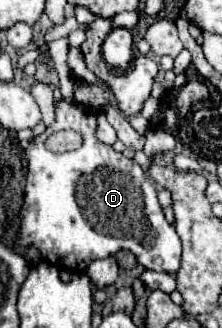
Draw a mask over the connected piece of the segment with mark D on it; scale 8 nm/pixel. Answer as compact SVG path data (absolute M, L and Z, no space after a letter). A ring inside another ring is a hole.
M64 100L54 102L56 120L46 128L42 136L36 136L34 142L26 148L28 156L28 178L26 178L26 196L22 206L22 224L18 244L36 246L46 262L56 262L58 268L68 268L70 272L84 272L90 262L98 258L114 256L118 250L132 250L138 262L154 272L176 274L180 268L180 238L172 224L166 222L164 212L156 198L154 180L144 174L144 170L134 162L124 158L120 152L114 152L112 146L106 146L96 140L96 118L98 112L90 106L68 104ZM56 130L76 130L84 136L84 144L78 150L54 154L46 150L44 138Z

